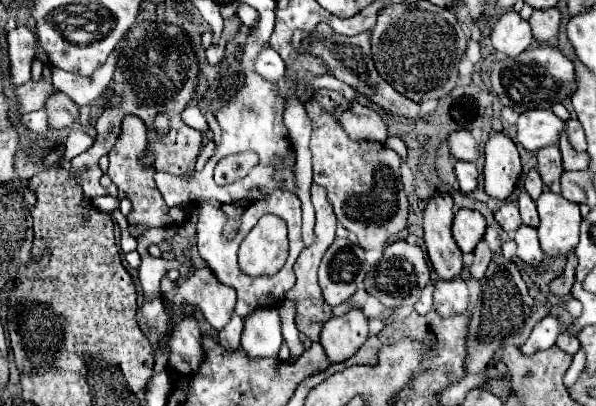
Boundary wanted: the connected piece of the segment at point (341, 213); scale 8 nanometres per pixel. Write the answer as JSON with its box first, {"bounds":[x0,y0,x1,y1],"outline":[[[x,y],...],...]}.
{"bounds":[306,100,408,250],"outline":[[[316,100],[306,106],[312,120],[312,166],[314,182],[328,190],[338,222],[346,230],[354,230],[364,250],[384,250],[390,236],[406,228],[408,198],[400,178],[400,156],[380,142],[356,142],[346,136],[342,126],[326,114]]]}

